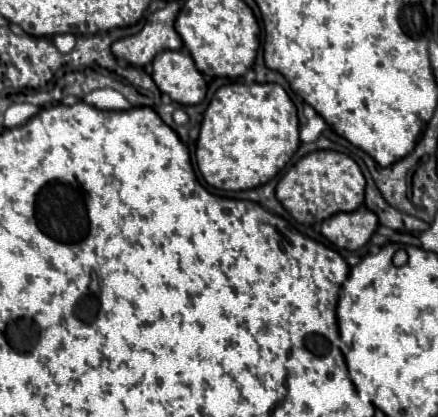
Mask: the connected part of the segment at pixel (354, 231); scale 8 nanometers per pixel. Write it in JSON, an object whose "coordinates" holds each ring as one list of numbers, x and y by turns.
{"coordinates":[[361,206,355,212,339,212,327,218,321,224,321,234,339,248,359,250,369,242,377,226,379,220,375,220,375,212,367,212,367,208]]}

